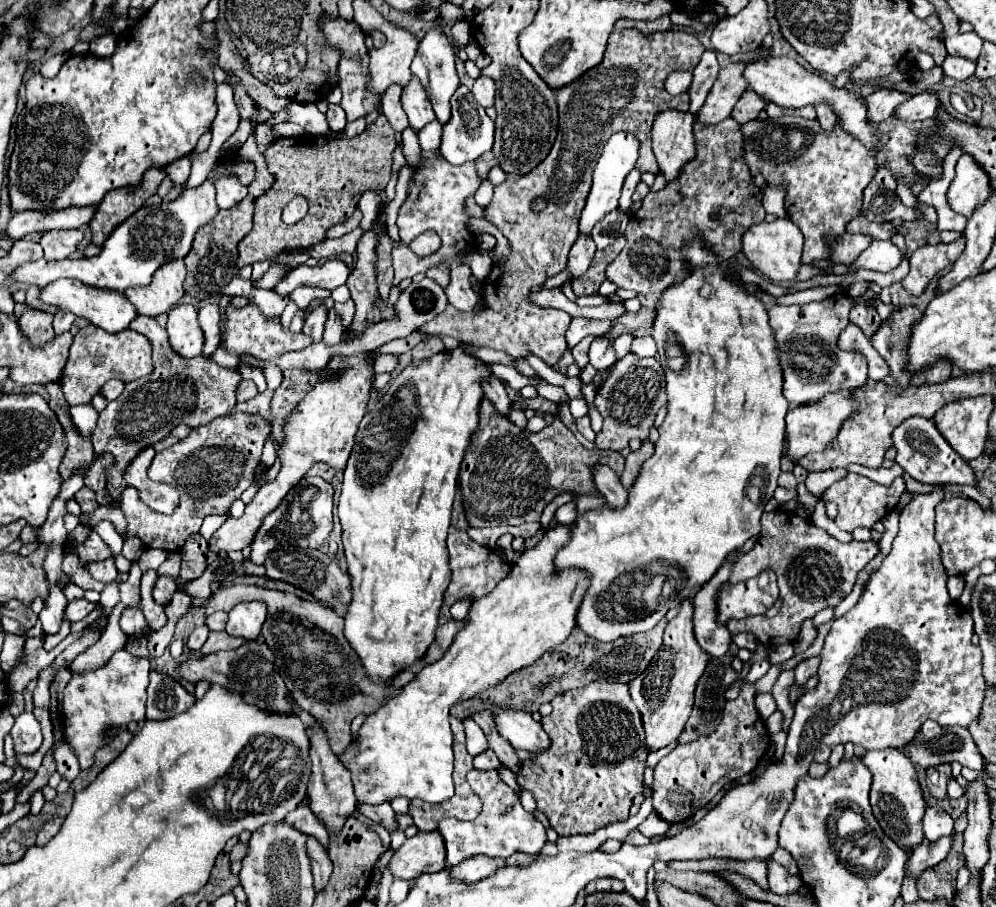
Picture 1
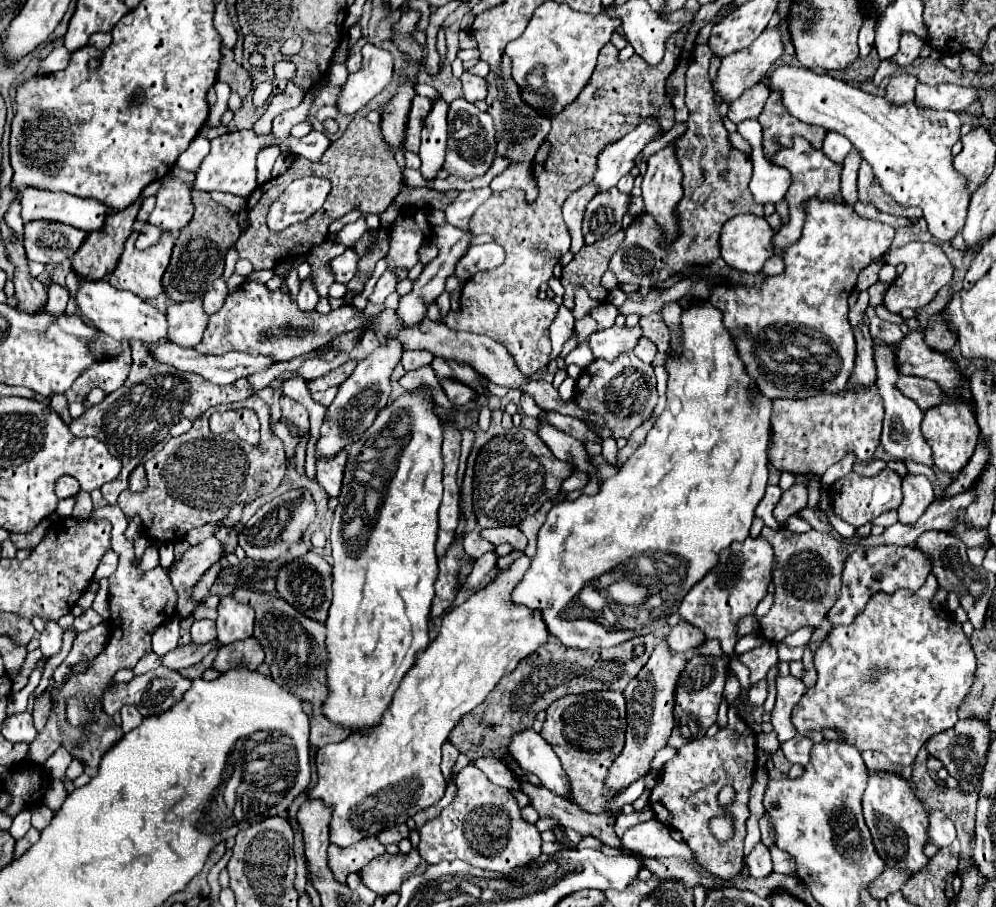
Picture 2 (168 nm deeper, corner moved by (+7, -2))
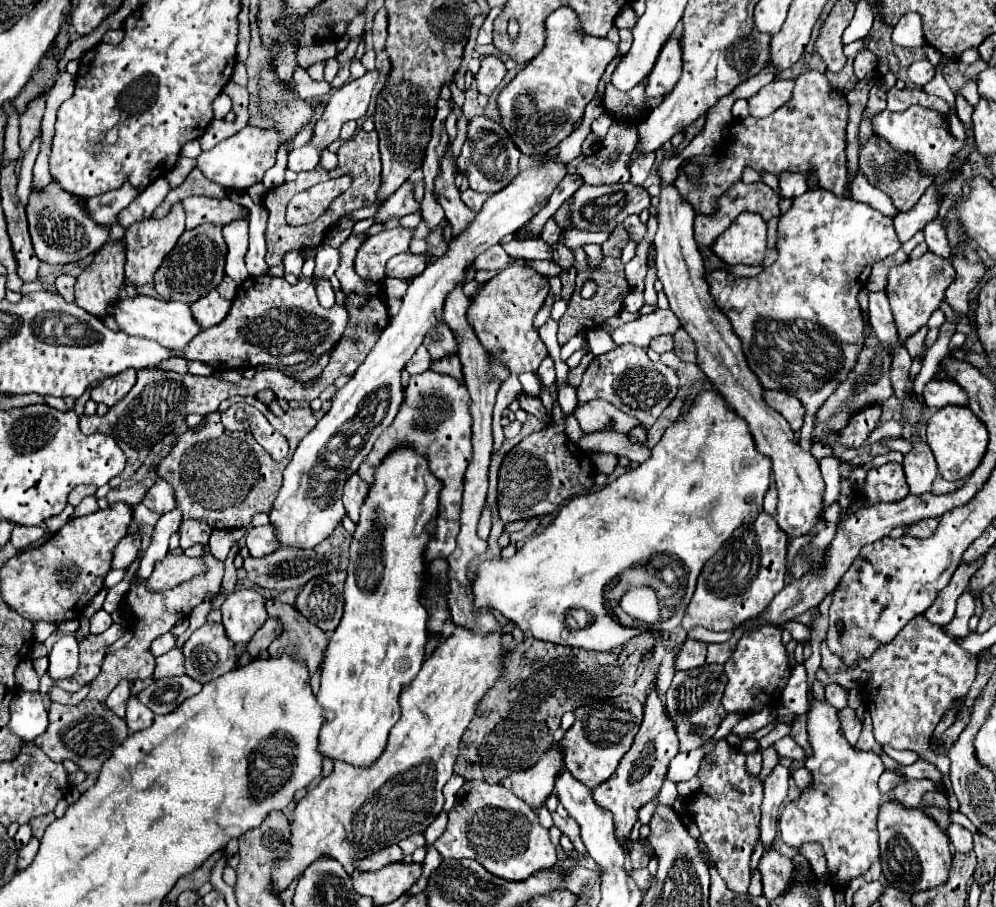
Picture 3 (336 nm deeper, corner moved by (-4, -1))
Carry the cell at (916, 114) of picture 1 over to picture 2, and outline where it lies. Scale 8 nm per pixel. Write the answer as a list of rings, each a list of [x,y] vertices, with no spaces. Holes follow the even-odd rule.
[[[916,85],[916,103],[932,109],[950,109],[960,111],[980,99],[980,89],[976,87],[958,87],[958,85]]]

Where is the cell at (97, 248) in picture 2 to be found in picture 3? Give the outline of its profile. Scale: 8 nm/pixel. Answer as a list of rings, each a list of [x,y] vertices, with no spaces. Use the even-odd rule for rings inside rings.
[[[125,240],[107,242],[93,258],[93,262],[79,274],[75,286],[75,302],[87,312],[103,318],[111,302],[119,298],[123,286],[127,244]]]

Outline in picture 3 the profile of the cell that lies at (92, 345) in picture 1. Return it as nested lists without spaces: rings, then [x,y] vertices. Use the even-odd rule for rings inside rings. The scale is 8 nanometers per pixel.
[[[127,368],[127,370],[115,374],[111,378],[99,380],[99,386],[95,386],[95,388],[89,390],[91,400],[95,400],[97,404],[103,402],[107,406],[113,406],[121,398],[125,398],[125,394],[133,388],[135,378],[137,378],[137,370],[135,368]]]

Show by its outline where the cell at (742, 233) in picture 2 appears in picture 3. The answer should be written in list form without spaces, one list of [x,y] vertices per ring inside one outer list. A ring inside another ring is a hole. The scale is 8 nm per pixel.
[[[743,212],[725,230],[711,248],[723,262],[735,264],[761,264],[767,252],[767,222],[755,212]]]

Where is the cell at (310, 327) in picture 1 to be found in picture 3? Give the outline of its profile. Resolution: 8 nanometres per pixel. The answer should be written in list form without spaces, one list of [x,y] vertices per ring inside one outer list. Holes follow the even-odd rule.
[[[329,244],[319,246],[317,256],[315,256],[315,272],[313,272],[313,286],[319,284],[321,278],[331,278],[339,266],[339,252],[337,248],[331,248]]]

